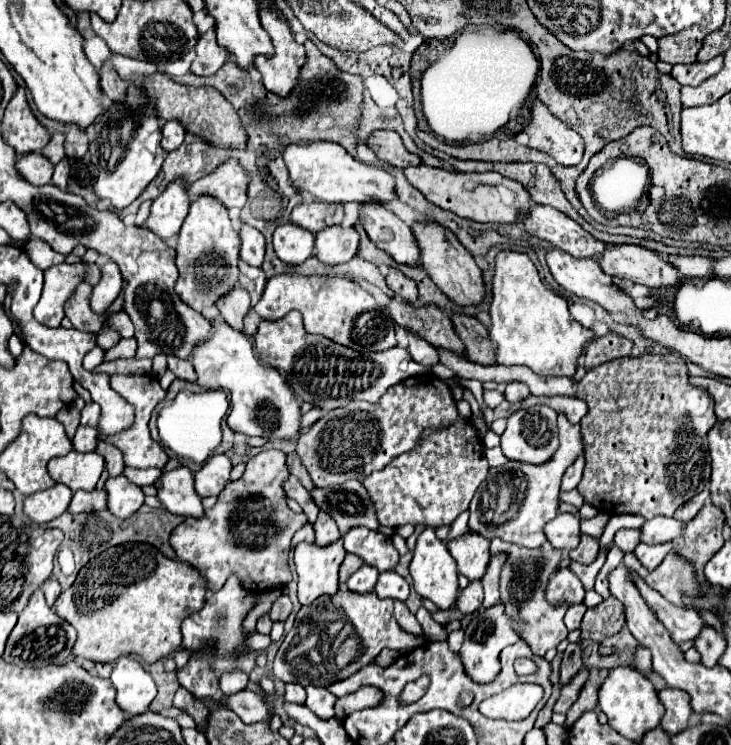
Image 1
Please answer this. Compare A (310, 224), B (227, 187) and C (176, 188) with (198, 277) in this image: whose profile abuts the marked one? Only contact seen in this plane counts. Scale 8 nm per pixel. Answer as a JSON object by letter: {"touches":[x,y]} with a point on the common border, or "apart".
{"A":"apart","B":{"touches":[214,198]},"C":{"touches":[184,219]}}

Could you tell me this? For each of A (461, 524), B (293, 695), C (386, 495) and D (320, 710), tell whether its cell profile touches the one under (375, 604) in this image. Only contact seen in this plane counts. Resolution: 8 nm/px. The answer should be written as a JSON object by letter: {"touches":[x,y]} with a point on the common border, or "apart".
{"A":"apart","B":{"touches":[297,683]},"C":"apart","D":{"touches":[316,685]}}

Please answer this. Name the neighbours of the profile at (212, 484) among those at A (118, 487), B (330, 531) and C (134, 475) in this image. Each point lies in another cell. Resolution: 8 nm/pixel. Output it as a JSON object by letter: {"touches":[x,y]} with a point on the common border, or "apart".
{"A":"apart","B":"apart","C":"apart"}

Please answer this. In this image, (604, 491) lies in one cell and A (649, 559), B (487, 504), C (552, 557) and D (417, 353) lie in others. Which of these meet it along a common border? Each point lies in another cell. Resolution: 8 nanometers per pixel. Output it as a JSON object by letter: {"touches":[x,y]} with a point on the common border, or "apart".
{"A":"apart","B":{"touches":[581,437]},"C":"apart","D":{"touches":[438,355]}}

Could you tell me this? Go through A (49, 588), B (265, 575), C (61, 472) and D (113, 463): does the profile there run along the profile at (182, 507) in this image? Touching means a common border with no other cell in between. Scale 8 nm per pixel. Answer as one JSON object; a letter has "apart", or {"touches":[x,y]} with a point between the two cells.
{"A":"apart","B":{"touches":[196,517]},"C":"apart","D":"apart"}

